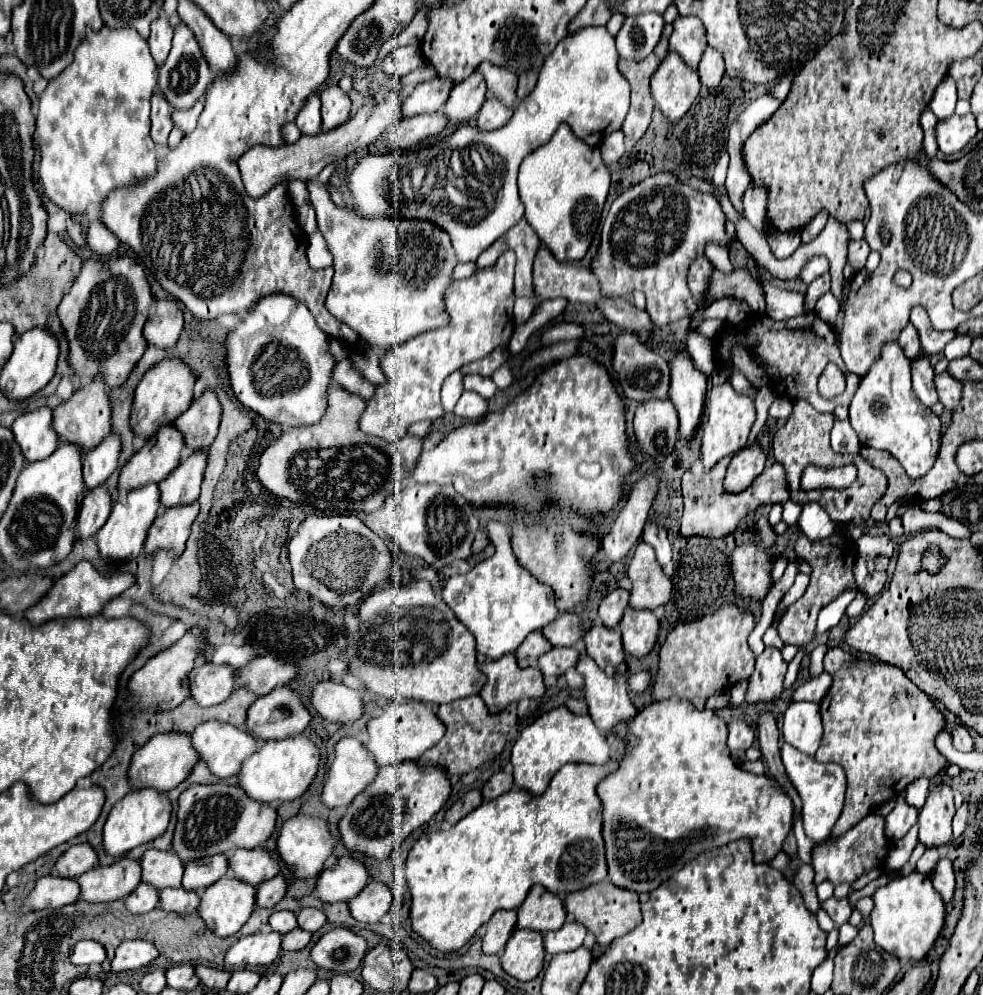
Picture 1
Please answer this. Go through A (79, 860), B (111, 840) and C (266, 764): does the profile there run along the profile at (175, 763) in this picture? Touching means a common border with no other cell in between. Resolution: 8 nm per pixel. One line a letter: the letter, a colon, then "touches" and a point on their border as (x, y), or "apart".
A: apart
B: touches (150, 787)
C: apart

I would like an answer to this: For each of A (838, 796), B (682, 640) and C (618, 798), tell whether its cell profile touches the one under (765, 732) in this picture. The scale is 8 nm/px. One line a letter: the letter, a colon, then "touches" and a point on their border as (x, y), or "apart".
A: touches (790, 780)
B: apart
C: touches (784, 791)

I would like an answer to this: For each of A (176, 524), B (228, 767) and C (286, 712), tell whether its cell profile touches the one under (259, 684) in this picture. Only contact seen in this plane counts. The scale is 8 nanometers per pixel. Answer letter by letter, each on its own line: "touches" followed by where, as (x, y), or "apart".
A: apart
B: apart
C: touches (273, 689)

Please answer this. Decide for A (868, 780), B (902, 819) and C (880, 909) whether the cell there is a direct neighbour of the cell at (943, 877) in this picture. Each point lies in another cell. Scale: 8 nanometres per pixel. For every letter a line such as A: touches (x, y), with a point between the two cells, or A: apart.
A: apart
B: apart
C: touches (936, 890)

